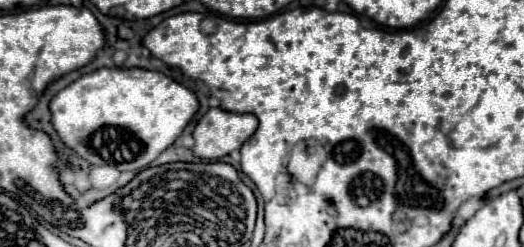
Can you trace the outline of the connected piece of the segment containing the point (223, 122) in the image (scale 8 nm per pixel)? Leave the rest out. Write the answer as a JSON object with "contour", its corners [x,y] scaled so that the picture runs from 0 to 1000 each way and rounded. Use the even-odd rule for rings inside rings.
{"contour":[[[399,437],[395,462],[372,502],[368,623],[384,648],[414,648],[460,583],[490,526],[483,462],[445,462],[422,437]]]}

